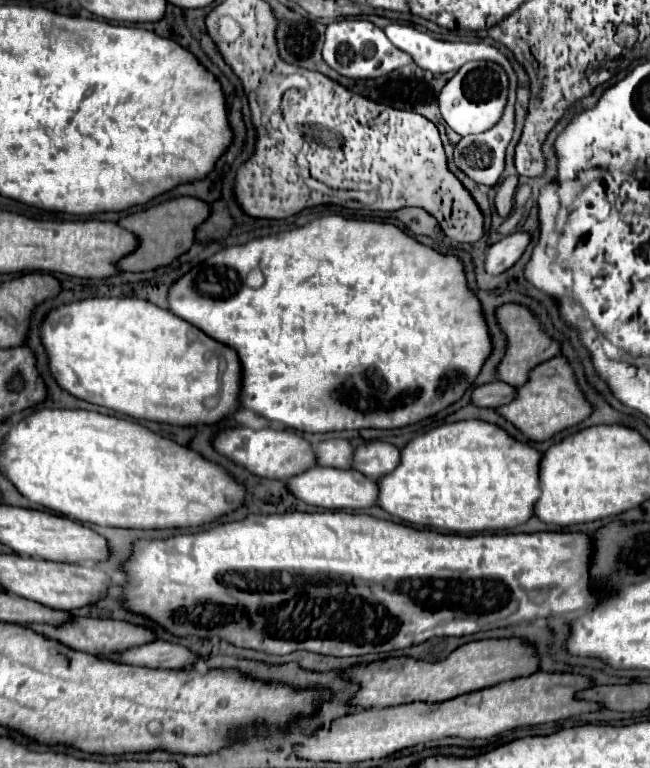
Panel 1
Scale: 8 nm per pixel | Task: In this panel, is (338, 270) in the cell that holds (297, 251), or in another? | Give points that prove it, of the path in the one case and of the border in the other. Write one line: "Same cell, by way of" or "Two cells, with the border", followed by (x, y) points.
Same cell, by way of (335, 256)

